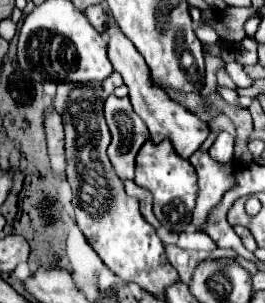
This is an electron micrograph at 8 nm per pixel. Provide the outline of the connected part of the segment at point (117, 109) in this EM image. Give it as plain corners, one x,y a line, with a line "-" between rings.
109,95
105,99
105,119
113,137
107,155
115,167
115,173
119,179
133,179
135,155
149,139
149,129
133,111
129,97
119,99

